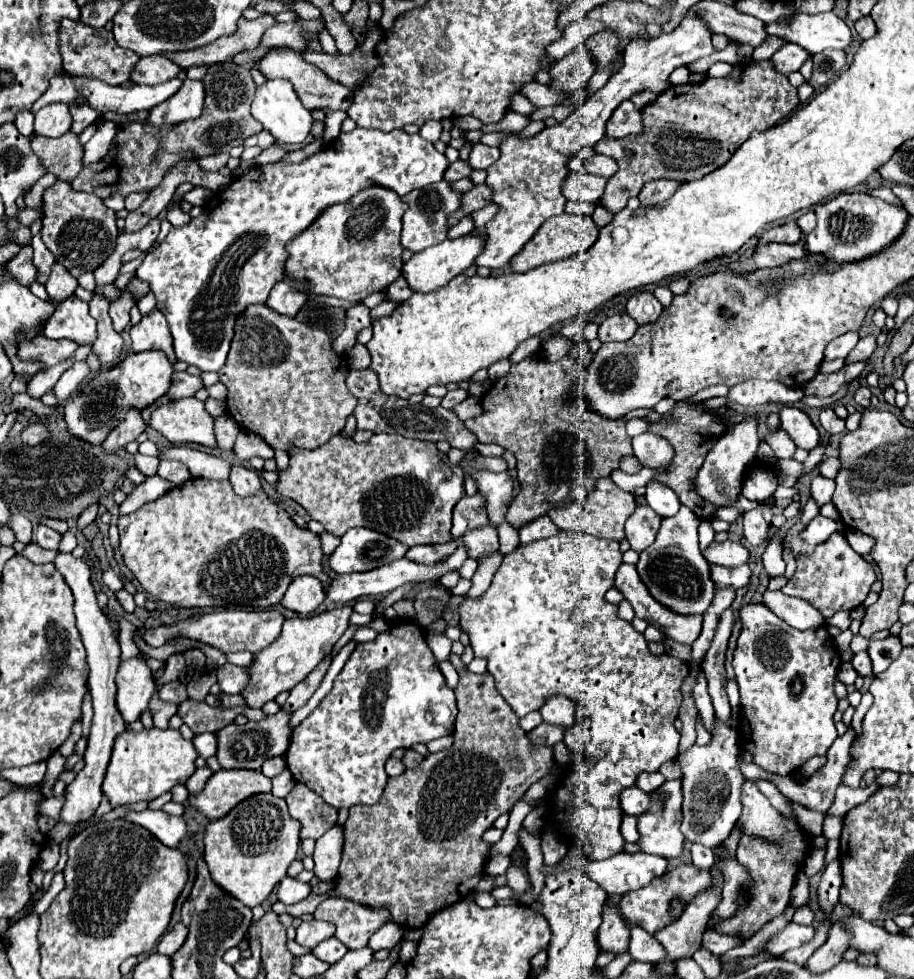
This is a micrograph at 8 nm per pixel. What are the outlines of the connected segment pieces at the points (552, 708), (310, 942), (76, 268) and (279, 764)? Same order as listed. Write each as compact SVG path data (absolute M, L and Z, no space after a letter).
M551 697L543 707L541 707L541 715L543 721L549 725L557 725L563 727L563 731L567 733L569 729L575 727L575 721L579 717L575 717L575 703L567 697Z
M303 921L299 927L297 927L297 943L299 945L305 945L305 947L315 947L317 943L321 943L323 939L331 937L335 933L335 927L327 921Z
M57 181L43 193L45 215L43 215L43 243L55 255L73 277L79 277L87 271L95 271L113 251L119 229L115 225L115 211L105 207L105 203L87 193L77 193L69 183Z
M271 757L263 763L261 771L267 775L267 777L275 777L277 773L281 773L281 769L285 767L285 759L283 757Z

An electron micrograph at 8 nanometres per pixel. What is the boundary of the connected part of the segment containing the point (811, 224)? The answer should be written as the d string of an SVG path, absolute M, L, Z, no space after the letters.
M809 209L809 211L805 211L799 219L797 219L797 225L801 227L801 231L807 235L809 231L813 231L815 229L815 213L813 213L813 209Z

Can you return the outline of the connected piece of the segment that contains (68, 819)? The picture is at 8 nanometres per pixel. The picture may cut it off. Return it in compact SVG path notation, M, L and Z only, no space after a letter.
M59 553L55 559L55 567L61 571L61 575L65 577L65 583L71 587L73 597L75 597L75 617L77 617L77 629L81 633L83 645L87 649L87 663L89 663L89 691L93 697L93 725L91 725L91 733L89 733L89 743L87 743L87 751L85 751L85 767L77 773L77 777L73 779L73 783L67 785L65 789L65 805L61 809L59 815L59 823L69 823L69 825L77 825L83 819L89 819L95 815L95 811L101 803L101 785L103 777L105 777L105 769L111 757L111 747L113 747L113 739L125 731L125 721L121 717L121 713L115 707L115 673L119 669L119 643L113 637L113 631L109 627L109 623L105 621L103 611L97 607L97 599L95 599L95 589L91 585L91 571L87 567L87 563L83 559L75 559L71 553Z

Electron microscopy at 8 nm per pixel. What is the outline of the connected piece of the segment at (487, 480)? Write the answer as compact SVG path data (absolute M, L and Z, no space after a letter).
M469 471L469 475L477 481L477 489L487 499L489 523L499 525L507 513L507 507L513 501L513 479L507 473L491 473L491 471Z

